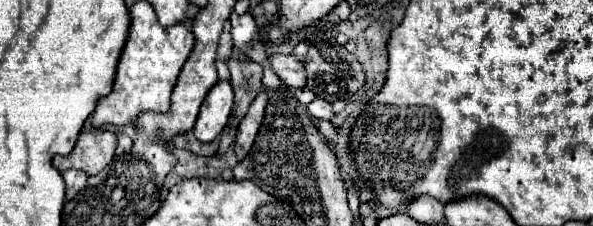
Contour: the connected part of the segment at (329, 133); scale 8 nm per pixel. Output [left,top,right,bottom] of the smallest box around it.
[312,118,336,140]

